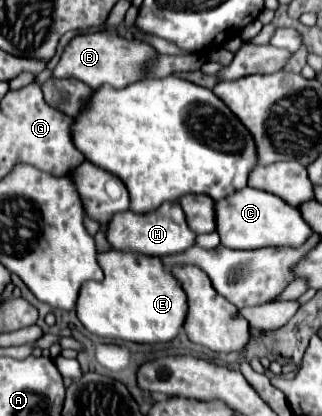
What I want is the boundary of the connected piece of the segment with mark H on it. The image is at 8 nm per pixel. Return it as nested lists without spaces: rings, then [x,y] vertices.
[[[167,202],[161,204],[161,208],[145,214],[135,214],[131,210],[117,212],[105,226],[105,238],[117,250],[137,250],[147,256],[169,256],[185,252],[185,248],[191,248],[195,244],[195,234],[187,226],[181,206]]]

